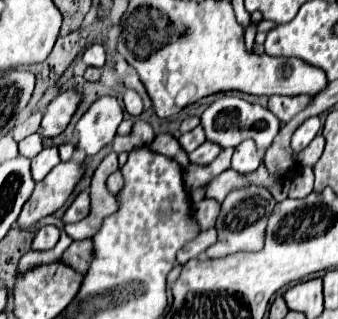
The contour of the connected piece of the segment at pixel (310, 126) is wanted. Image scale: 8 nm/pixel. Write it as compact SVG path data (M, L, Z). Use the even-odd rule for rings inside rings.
M312 116L312 118L308 118L306 122L302 122L302 124L296 128L296 132L292 134L292 150L294 150L294 152L300 152L302 148L306 148L306 146L312 142L312 138L318 134L320 126L322 126L322 122L320 122L318 116Z

